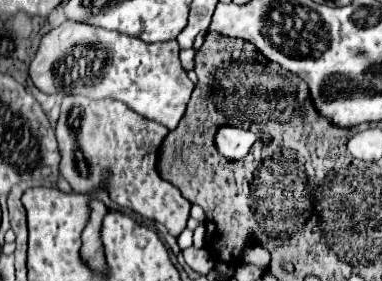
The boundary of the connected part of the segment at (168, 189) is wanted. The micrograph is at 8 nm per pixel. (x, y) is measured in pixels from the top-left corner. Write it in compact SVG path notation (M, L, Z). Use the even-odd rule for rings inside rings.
M69 95L61 103L55 133L61 153L59 173L69 181L73 193L91 191L99 185L103 169L111 169L117 175L111 175L107 191L117 205L133 209L145 219L163 223L175 237L187 227L191 203L157 173L157 151L169 133L167 127L143 119L131 107L115 99L91 101L87 97Z

